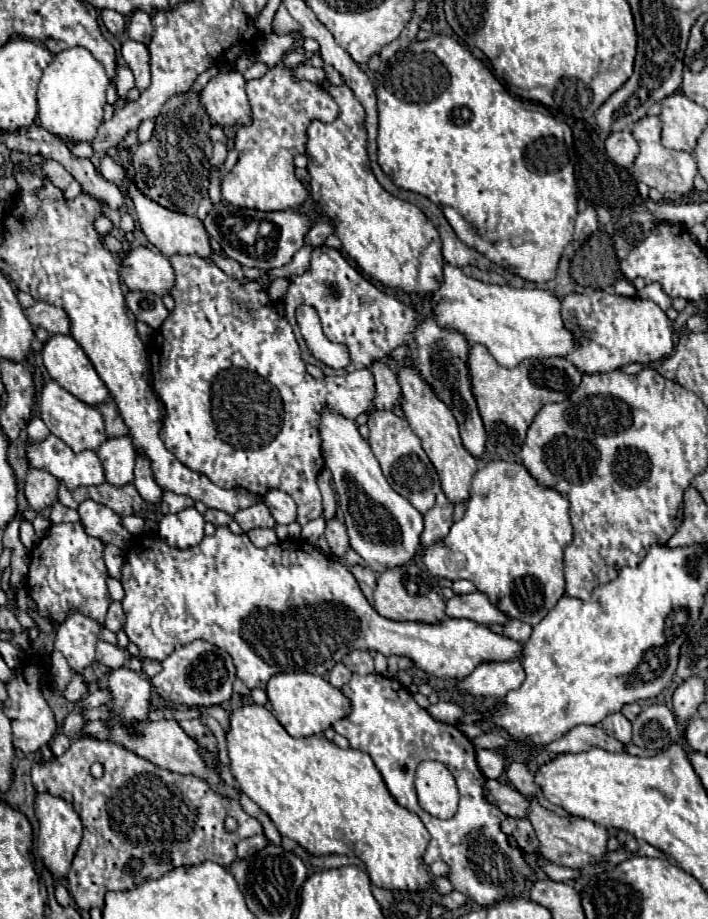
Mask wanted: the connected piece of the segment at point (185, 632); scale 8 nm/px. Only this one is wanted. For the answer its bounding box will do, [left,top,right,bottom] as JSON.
[123,527,521,689]

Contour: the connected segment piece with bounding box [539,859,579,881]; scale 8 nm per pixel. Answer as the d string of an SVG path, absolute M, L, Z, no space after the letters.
M539 861L539 865L543 867L543 871L547 873L549 879L553 881L569 881L569 879L575 879L579 875L577 869L569 869L569 867L559 867L555 863L549 863L549 861Z

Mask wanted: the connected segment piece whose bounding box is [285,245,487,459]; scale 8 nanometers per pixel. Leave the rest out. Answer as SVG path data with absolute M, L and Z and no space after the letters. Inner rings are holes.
M325 245L315 247L311 253L311 269L303 275L291 277L291 287L285 293L285 307L287 307L287 319L293 327L293 333L301 345L303 359L305 363L311 363L319 367L325 375L337 375L337 373L351 373L359 367L369 367L371 359L383 359L391 355L391 351L399 345L409 345L409 355L413 365L417 365L419 375L433 387L437 397L447 403L459 423L461 439L465 449L475 457L481 459L485 453L485 427L477 411L475 397L471 393L471 381L469 381L469 371L467 371L467 351L469 343L463 335L455 331L441 329L433 317L425 317L423 323L417 323L417 313L413 305L405 305L383 291L379 291L371 281L367 281L355 267L351 267L337 249L327 249ZM337 285L341 291L341 297L333 297L331 287ZM299 305L313 305L319 311L323 333L327 335L329 341L333 343L345 343L349 349L351 363L345 369L333 369L315 359L299 331L299 325L295 321L295 311Z

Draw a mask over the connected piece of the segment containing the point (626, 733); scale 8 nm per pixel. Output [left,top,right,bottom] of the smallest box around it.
[601,713,631,743]

